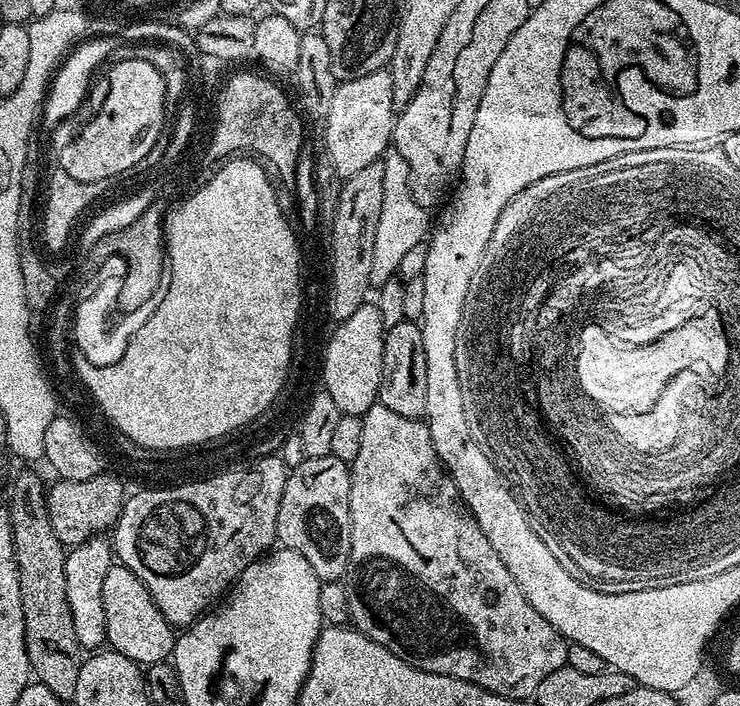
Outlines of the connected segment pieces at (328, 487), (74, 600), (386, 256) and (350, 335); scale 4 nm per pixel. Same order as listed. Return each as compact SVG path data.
M334 455L309 456L297 468L288 473L288 481L282 490L282 502L278 506L278 526L276 539L285 548L293 548L314 570L321 582L339 580L348 571L348 563L352 557L350 546L350 486L352 485L352 469L349 461L339 460Z
M103 535L69 547L64 558L66 602L70 602L70 618L74 618L74 634L85 650L103 649L108 638L106 610L102 610L102 582L106 579L106 570L110 570L113 563L113 545Z
M389 150L382 159L386 178L382 178L382 214L378 217L378 234L374 234L374 263L376 270L394 276L400 271L402 257L413 246L425 243L430 232L430 212L429 209L418 206L418 202L414 202L414 194L410 194L410 166L406 166L406 158Z
M365 302L350 314L350 318L339 321L336 329L327 337L323 351L322 381L323 386L330 392L338 406L340 413L346 416L363 417L370 410L370 406L378 403L380 394L380 379L382 378L382 350L384 349L385 326L382 314L376 309L375 303Z

